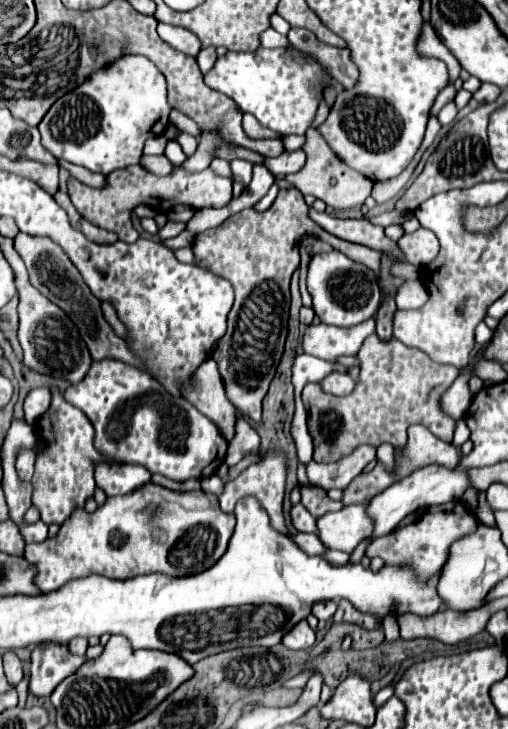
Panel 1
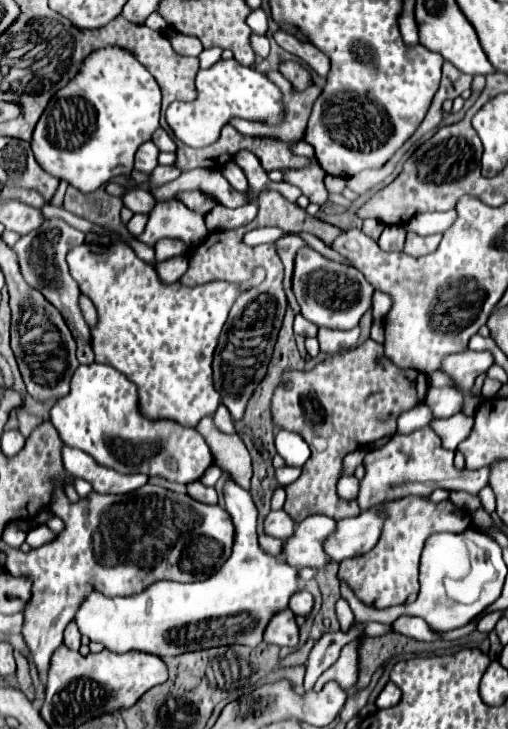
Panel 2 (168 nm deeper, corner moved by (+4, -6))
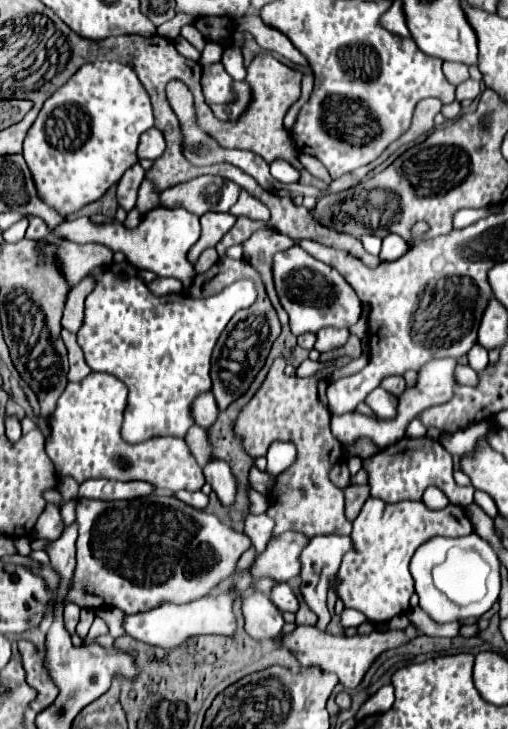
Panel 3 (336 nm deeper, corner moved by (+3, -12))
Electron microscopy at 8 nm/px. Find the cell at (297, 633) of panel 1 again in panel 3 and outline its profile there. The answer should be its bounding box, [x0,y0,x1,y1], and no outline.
[241,592,283,640]

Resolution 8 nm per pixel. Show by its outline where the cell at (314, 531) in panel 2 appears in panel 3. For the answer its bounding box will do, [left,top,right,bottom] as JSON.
[249,532,309,582]

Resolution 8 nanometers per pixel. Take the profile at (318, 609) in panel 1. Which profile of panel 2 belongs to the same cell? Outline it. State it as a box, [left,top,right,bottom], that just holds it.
[290,590,314,616]

